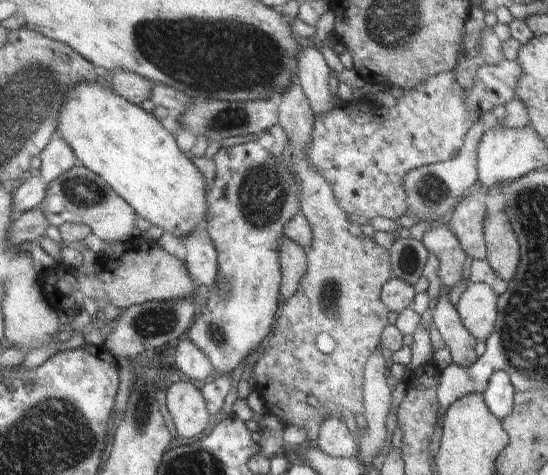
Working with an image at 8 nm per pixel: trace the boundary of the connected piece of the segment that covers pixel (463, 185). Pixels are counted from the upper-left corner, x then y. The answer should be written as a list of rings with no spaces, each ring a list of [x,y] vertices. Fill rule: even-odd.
[[[477,119],[466,134],[463,146],[449,160],[431,163],[410,170],[404,178],[404,189],[408,204],[408,216],[415,222],[430,220],[434,223],[445,221],[461,196],[475,186],[478,172],[476,169],[476,146],[481,135],[487,130],[485,124]]]

